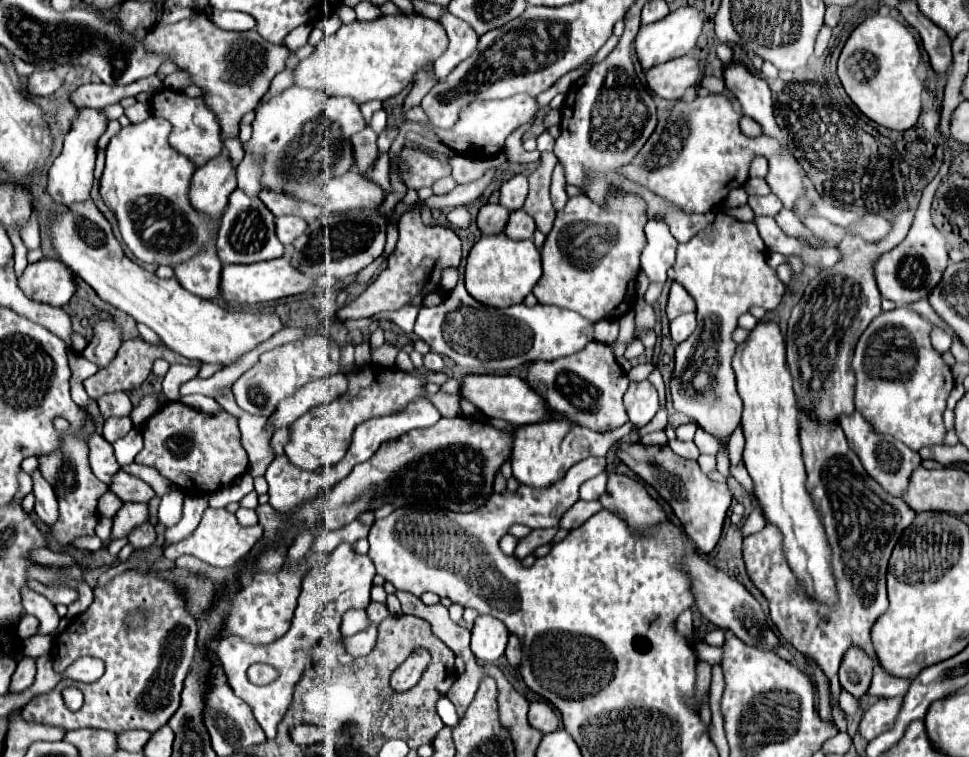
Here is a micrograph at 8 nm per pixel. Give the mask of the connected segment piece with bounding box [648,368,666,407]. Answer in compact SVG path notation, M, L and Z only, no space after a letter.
M655 368L648 376L648 380L654 385L658 392L661 407L666 405L666 387L660 371Z

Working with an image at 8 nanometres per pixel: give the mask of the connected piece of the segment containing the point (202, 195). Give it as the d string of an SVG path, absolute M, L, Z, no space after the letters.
M221 151L217 157L195 169L189 197L195 209L219 217L225 211L227 199L235 187L235 167L229 153Z

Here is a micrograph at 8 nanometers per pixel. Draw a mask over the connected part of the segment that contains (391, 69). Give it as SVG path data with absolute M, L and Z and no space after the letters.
M399 13L399 15L383 15L373 21L353 21L349 25L341 25L335 35L327 35L317 45L311 57L297 63L295 85L321 89L327 95L347 95L347 97L353 97L357 103L365 103L371 99L385 101L401 93L423 67L435 63L435 59L439 59L447 51L447 45L449 45L449 39L441 23L435 19L423 17L419 13L413 13L413 15Z

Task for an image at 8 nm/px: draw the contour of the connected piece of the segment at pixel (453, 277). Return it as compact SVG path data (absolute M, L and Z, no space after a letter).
M449 267L442 272L440 285L446 290L451 290L457 284L458 279L459 279L458 270Z

